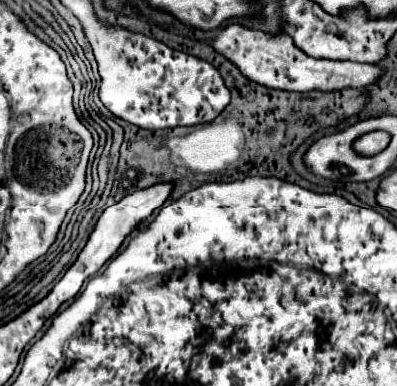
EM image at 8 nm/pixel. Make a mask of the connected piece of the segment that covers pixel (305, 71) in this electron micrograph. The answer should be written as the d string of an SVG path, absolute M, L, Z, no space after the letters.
M239 23L227 25L225 31L221 31L219 37L215 37L213 47L221 55L225 55L229 61L233 61L247 79L251 79L259 85L271 87L271 89L301 91L301 93L313 91L313 89L319 89L319 91L335 91L335 89L347 89L347 87L363 89L369 83L373 83L373 79L377 79L377 75L381 75L381 69L371 63L309 57L287 35L273 37L269 33L245 29Z

